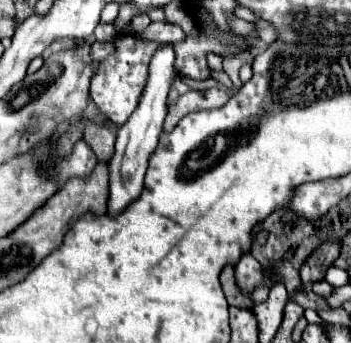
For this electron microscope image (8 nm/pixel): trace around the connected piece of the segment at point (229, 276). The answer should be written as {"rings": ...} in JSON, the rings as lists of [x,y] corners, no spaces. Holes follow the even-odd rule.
{"rings":[[[226,265],[219,278],[226,300],[230,306],[235,304],[241,308],[252,310],[252,306],[249,305],[249,303],[244,303],[245,300],[251,299],[247,299],[237,286],[234,278],[234,267],[232,265]],[[242,300],[244,300],[244,302]]]}

